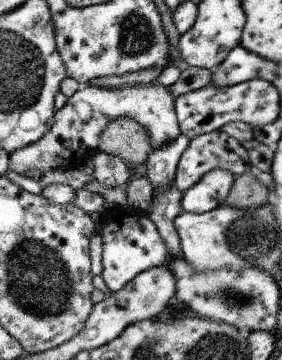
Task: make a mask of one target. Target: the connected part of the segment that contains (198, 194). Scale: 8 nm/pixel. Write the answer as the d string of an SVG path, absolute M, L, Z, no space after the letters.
M214 169L200 179L194 188L183 193L182 209L202 214L224 206L224 201L233 187L233 181L234 177L228 171Z

